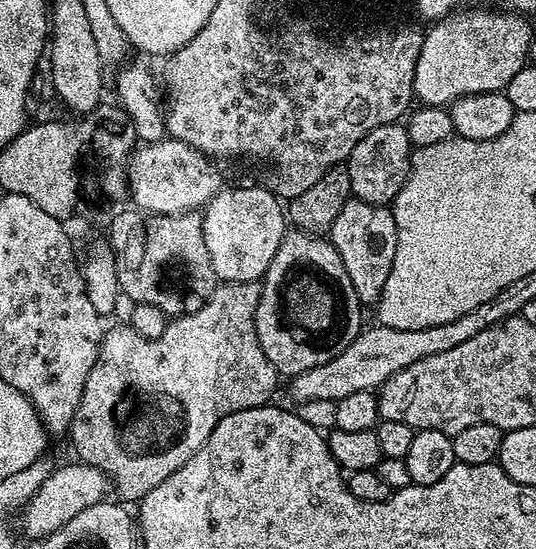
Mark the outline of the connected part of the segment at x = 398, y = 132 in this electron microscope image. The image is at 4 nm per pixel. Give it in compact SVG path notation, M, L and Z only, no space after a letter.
M390 122L381 124L381 128L373 128L373 132L365 132L365 136L357 140L345 163L352 184L352 195L360 198L362 202L390 207L409 176L412 153L413 147L406 125Z

